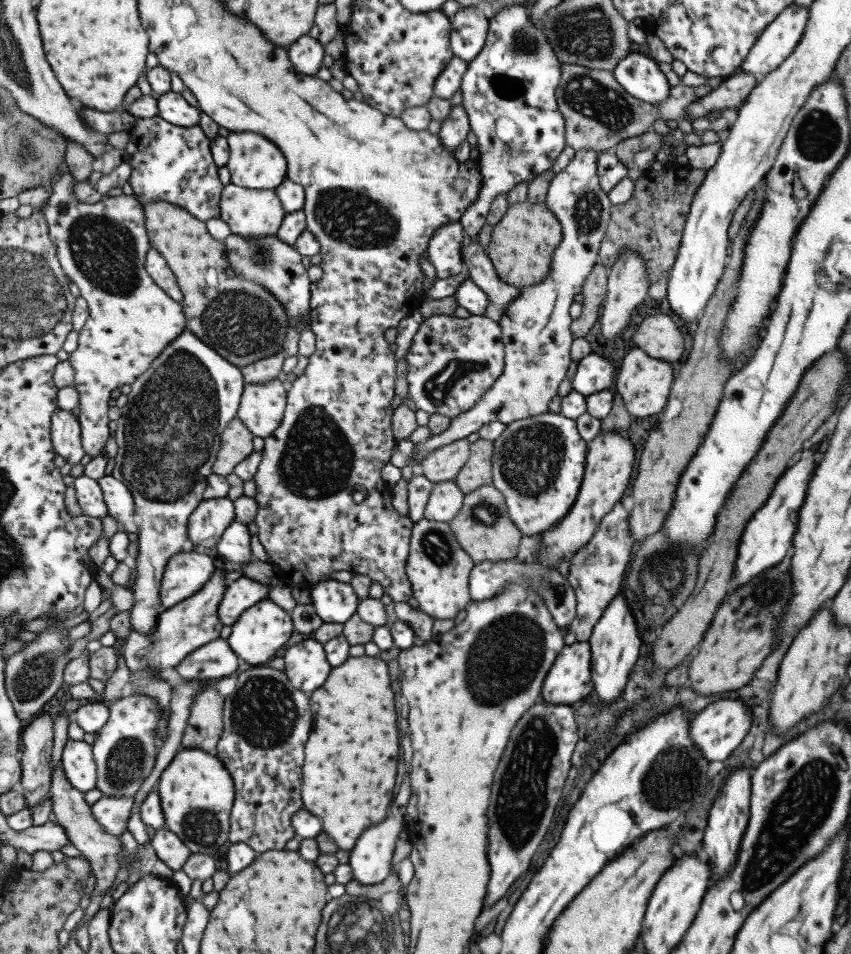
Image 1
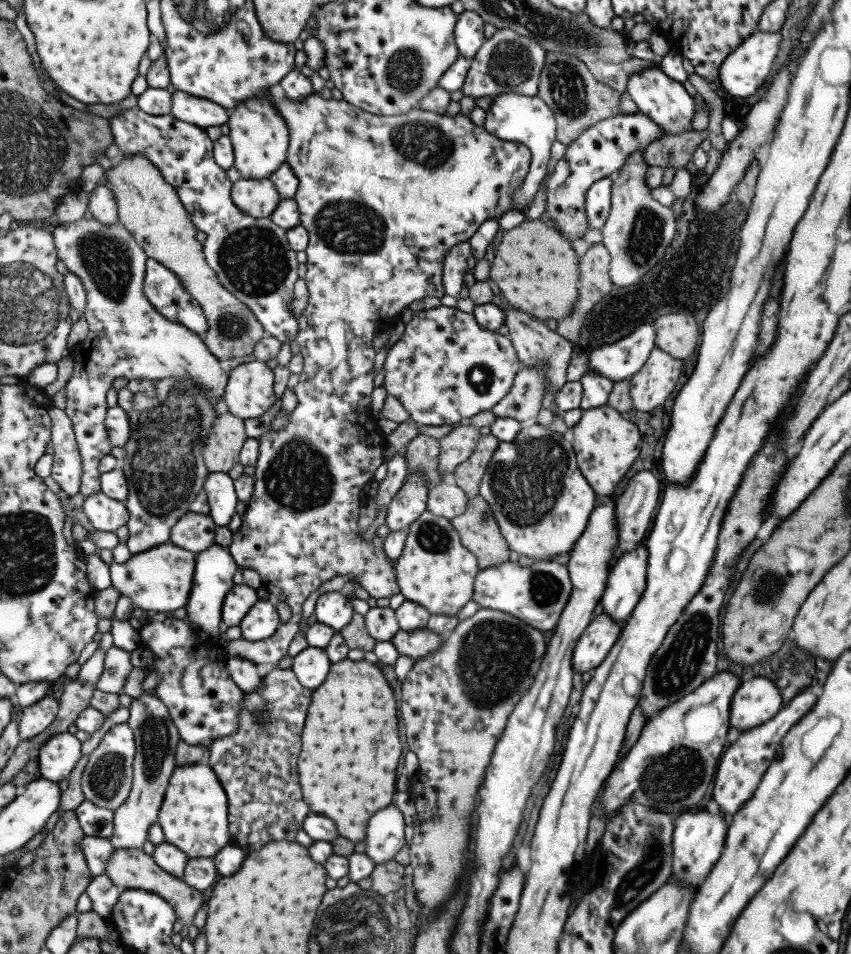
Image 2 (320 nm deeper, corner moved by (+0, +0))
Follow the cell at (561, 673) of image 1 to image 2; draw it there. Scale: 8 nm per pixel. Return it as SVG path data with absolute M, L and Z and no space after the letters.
M600 613L590 619L571 651L574 672L591 672L614 647L621 627L611 617Z

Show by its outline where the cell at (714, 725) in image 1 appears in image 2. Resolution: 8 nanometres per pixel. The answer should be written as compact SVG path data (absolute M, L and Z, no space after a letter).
M753 676L741 681L730 700L730 734L764 723L777 714L781 707L780 690L767 678Z

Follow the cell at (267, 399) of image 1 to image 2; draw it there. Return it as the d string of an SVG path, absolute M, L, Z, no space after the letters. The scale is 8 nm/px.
M265 361L240 364L229 375L224 405L243 420L260 417L278 401L274 391L276 374Z

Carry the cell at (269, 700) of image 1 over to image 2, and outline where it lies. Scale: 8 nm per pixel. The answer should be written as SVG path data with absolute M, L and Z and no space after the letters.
M275 668L264 676L261 688L244 693L240 729L236 734L216 740L209 748L206 763L218 773L230 800L233 842L239 842L239 848L251 854L269 842L295 842L298 832L303 830L303 820L311 812L303 798L297 760L314 691L298 679L292 668Z

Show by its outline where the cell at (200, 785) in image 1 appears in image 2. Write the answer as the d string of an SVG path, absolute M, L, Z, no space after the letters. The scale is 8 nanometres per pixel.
M205 761L178 766L170 780L158 818L166 841L186 852L191 859L217 856L233 840L229 832L230 802L218 773Z

